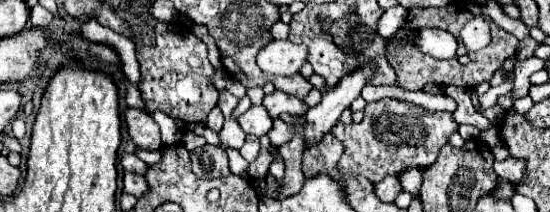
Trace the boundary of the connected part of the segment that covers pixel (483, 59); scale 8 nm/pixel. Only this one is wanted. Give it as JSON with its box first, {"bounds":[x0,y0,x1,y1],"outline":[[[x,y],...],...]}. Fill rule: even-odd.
{"bounds":[461,19,515,87],"outline":[[[487,19],[491,25],[491,43],[481,51],[481,55],[471,55],[471,63],[461,65],[461,75],[473,75],[475,87],[483,81],[489,81],[495,71],[503,67],[503,61],[515,55],[515,37],[511,33],[497,27],[491,19]]]}

